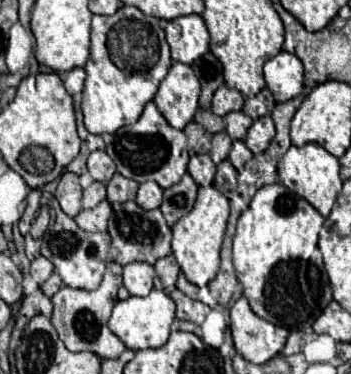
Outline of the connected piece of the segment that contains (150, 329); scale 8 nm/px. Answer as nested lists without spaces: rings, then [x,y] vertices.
[[[151,290],[147,296],[137,298],[129,296],[127,300],[119,300],[109,318],[109,330],[133,352],[145,348],[161,348],[171,332],[171,324],[175,320],[175,302],[163,290]]]

